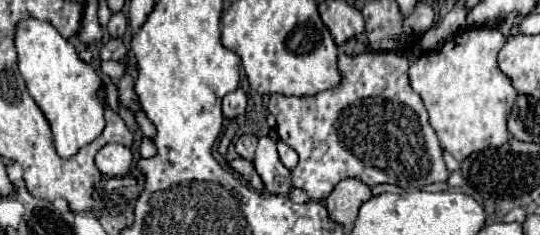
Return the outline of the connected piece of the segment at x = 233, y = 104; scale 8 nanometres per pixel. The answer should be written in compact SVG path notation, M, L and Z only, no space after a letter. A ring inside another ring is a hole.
M236 88L234 92L224 96L222 112L226 118L236 118L236 116L244 114L244 110L246 110L246 94L242 88Z

